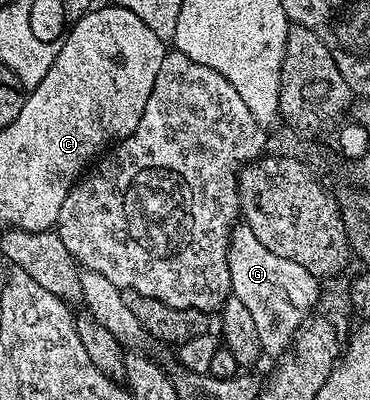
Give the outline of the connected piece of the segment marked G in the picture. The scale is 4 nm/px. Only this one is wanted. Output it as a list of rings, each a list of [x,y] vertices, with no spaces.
[[[243,223],[233,228],[232,238],[228,241],[228,266],[232,284],[231,296],[246,303],[246,308],[254,318],[258,339],[262,339],[264,353],[276,359],[289,352],[300,324],[316,308],[322,292],[321,282],[310,275],[306,267],[298,267],[298,263],[282,259],[279,255],[274,255],[274,251],[266,251],[266,247],[258,243],[254,231],[250,231],[250,227]]]

